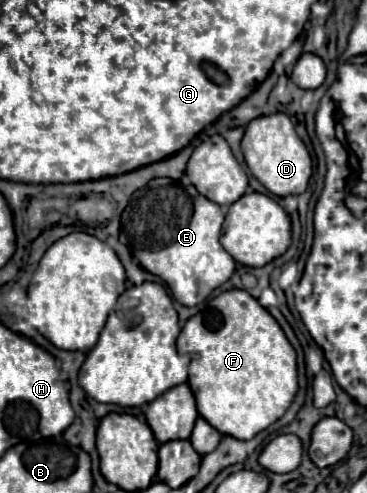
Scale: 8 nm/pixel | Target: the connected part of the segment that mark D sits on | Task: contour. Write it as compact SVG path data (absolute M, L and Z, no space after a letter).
M273 113L265 117L253 119L243 135L241 141L241 151L245 155L245 163L249 171L255 175L259 183L267 187L277 197L287 197L287 195L299 195L307 189L309 177L311 177L311 157L299 135L295 133L293 123L285 113Z

